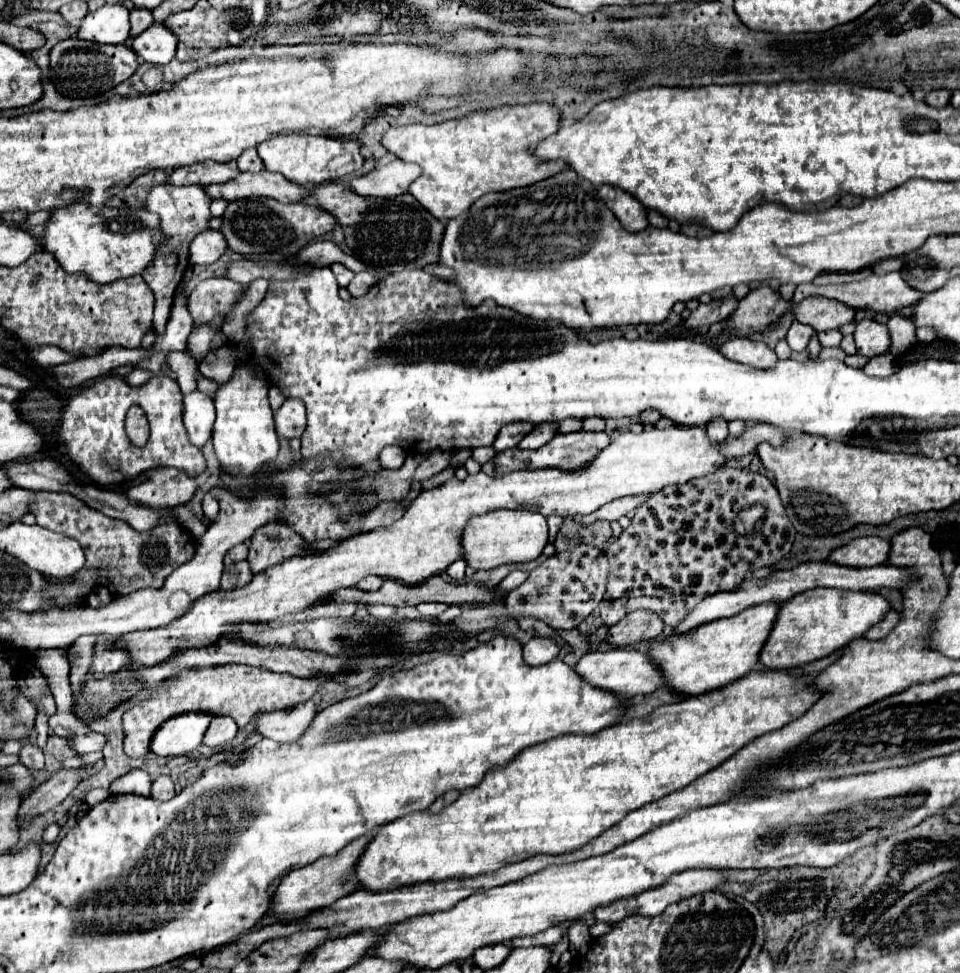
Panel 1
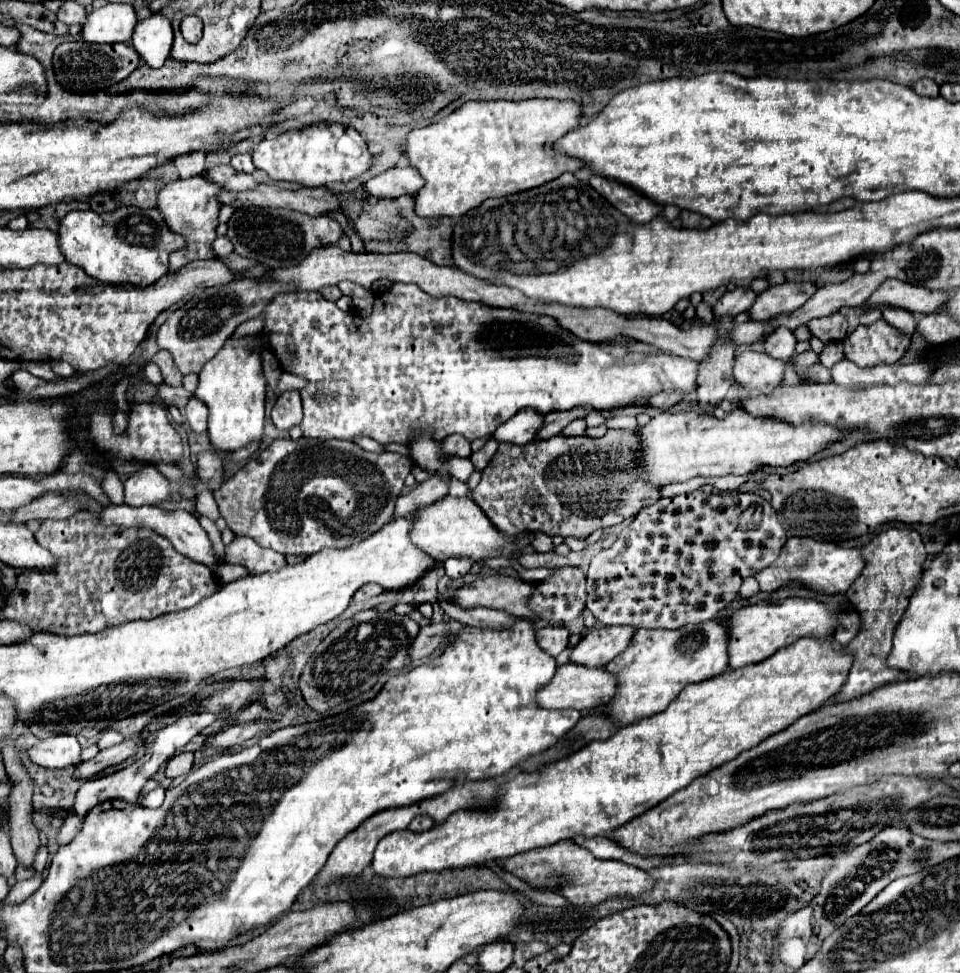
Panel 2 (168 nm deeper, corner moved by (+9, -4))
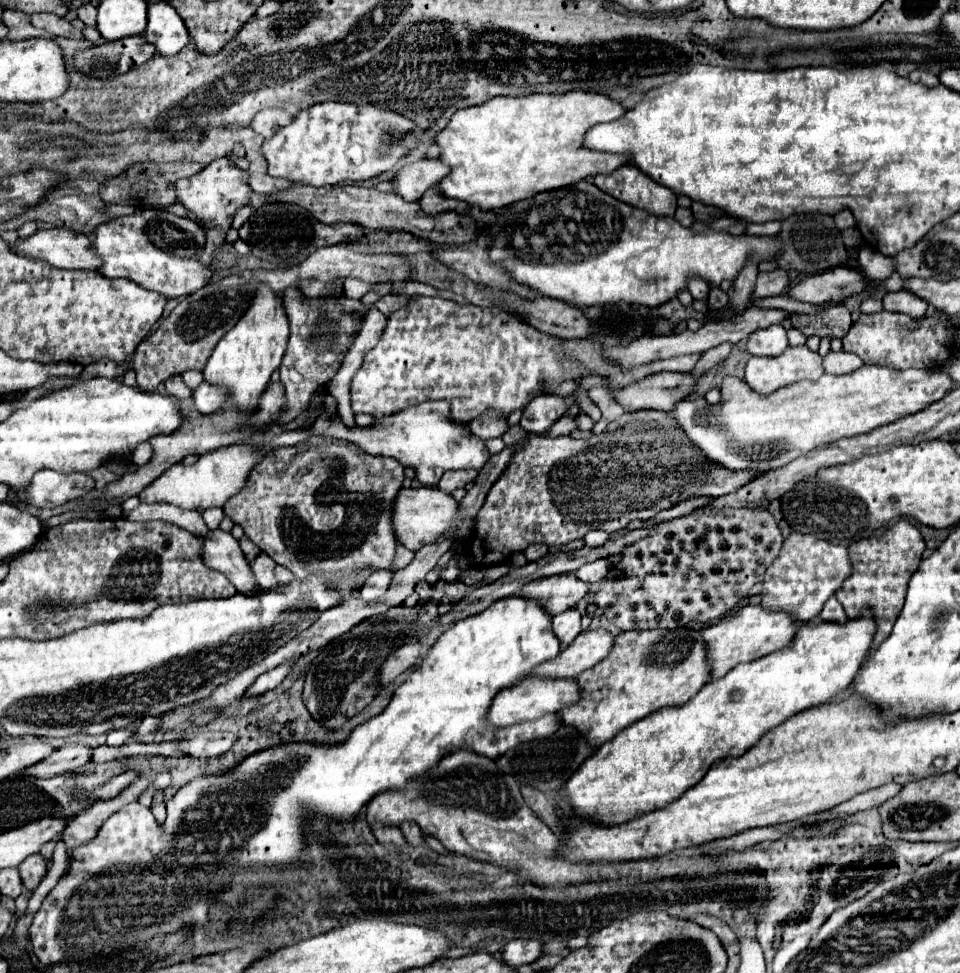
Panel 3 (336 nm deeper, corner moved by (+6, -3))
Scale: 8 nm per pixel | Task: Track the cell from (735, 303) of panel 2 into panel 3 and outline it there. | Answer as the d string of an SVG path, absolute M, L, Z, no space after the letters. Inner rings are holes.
M776 268L772 272L760 272L754 296L756 298L768 298L778 296L788 286L788 272L782 268Z

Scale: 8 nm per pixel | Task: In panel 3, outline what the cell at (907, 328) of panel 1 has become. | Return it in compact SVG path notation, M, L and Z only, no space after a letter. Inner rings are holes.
M898 290L898 292L886 292L884 308L890 312L904 312L912 318L920 318L926 314L928 304L910 290Z

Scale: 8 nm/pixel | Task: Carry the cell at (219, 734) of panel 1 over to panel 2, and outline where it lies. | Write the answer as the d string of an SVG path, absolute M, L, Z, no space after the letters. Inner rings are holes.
M185 752L179 755L175 755L173 756L173 759L167 763L165 775L171 779L174 779L177 777L177 775L185 775L185 773L189 773L193 763L193 752Z

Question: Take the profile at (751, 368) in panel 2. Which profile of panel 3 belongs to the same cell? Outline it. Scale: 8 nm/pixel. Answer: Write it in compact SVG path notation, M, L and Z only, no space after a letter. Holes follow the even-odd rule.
M788 346L784 354L774 358L750 358L744 380L756 392L768 394L792 382L818 380L822 374L822 356L818 352L810 352L806 346Z

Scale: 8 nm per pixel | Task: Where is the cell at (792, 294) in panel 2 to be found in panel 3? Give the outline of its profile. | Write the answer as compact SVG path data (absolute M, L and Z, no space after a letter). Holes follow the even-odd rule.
M832 268L828 272L804 278L802 282L790 288L788 296L802 302L810 302L810 304L842 302L862 294L866 286L868 286L866 278L858 270Z

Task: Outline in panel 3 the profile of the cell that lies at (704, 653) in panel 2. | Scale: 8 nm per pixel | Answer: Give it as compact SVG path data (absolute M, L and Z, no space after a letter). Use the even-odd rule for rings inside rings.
M676 628L676 630L620 632L614 638L614 646L610 654L588 672L582 672L580 676L574 678L580 688L580 700L560 710L560 718L564 724L574 726L588 740L590 746L600 748L604 742L612 740L612 736L616 736L620 730L646 718L648 714L654 714L662 708L686 704L704 686L704 682L708 682L708 678L710 678L710 668L706 662L706 644L698 630Z

